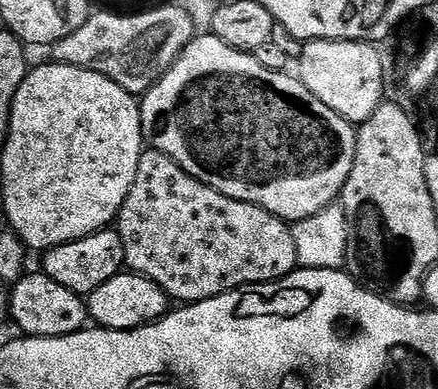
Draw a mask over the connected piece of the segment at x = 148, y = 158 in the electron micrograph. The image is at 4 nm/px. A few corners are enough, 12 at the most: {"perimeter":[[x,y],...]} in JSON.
{"perimeter":[[152,147],[117,213],[177,303],[298,268],[290,222]]}

